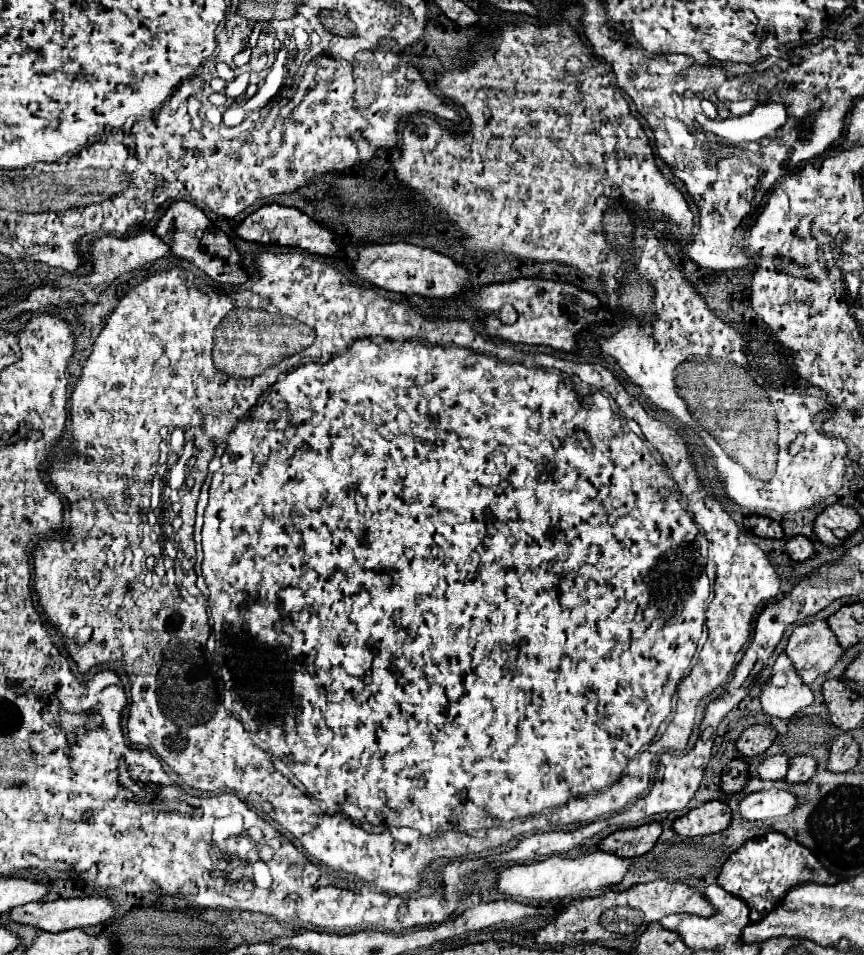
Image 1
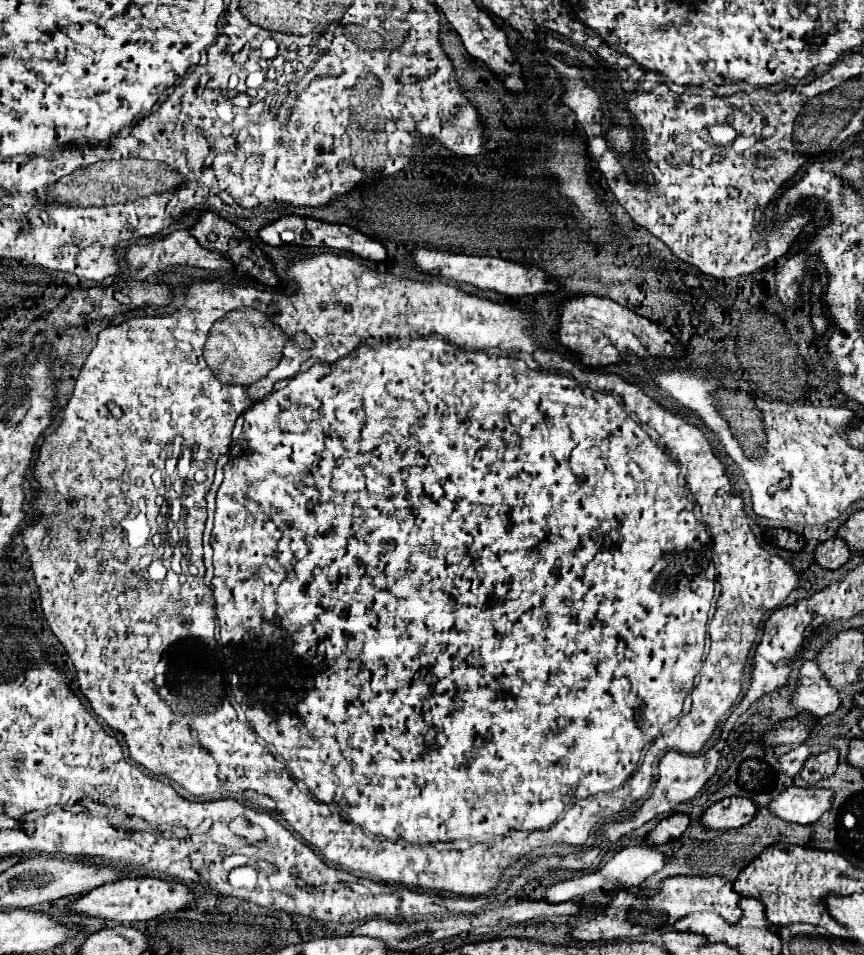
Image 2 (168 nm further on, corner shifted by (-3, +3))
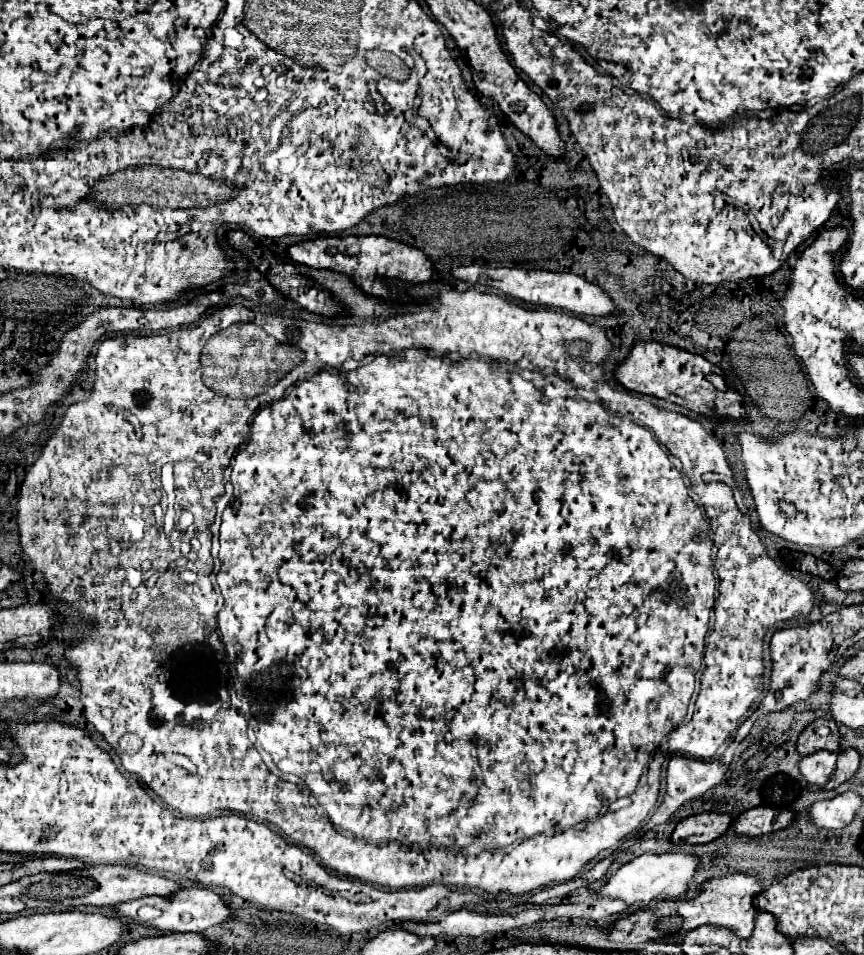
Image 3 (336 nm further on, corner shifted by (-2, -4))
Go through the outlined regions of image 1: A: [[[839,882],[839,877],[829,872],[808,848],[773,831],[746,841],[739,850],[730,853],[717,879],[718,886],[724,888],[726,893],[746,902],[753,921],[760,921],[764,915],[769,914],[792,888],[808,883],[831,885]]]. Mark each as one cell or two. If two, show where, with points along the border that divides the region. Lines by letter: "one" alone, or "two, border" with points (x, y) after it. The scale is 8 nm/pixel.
A: one

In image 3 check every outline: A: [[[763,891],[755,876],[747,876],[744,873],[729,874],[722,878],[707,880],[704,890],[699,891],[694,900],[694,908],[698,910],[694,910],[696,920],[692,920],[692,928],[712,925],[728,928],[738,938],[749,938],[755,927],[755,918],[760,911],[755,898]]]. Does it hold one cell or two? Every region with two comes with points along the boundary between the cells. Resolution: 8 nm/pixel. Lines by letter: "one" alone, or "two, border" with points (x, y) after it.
A: one

